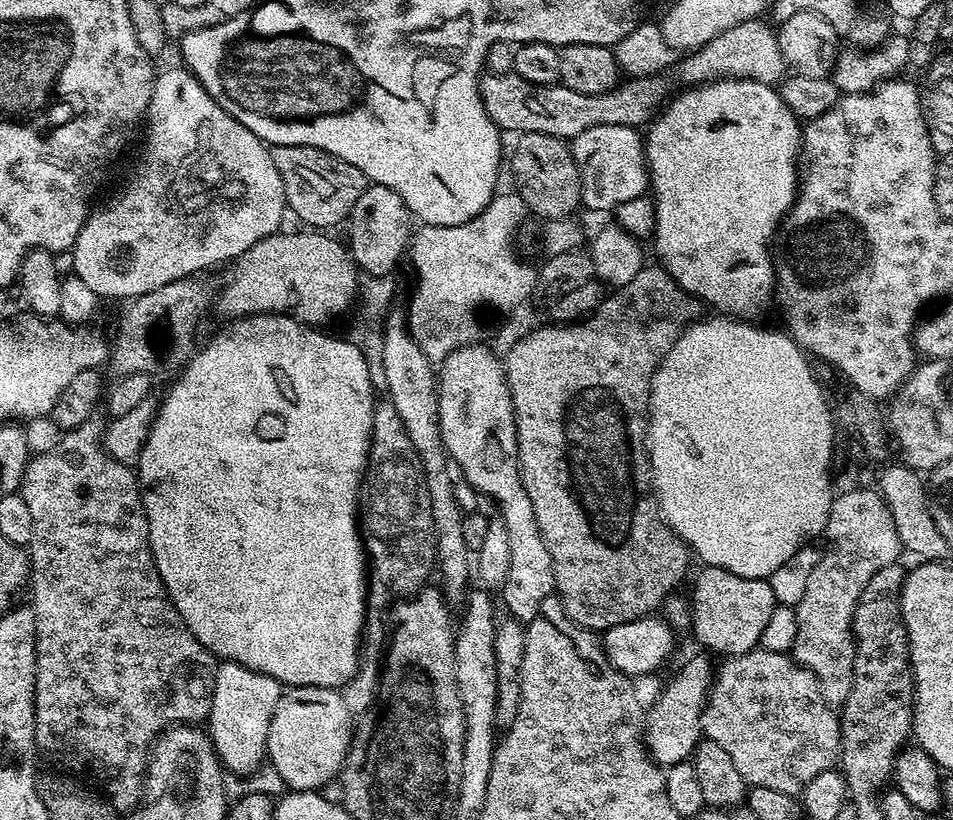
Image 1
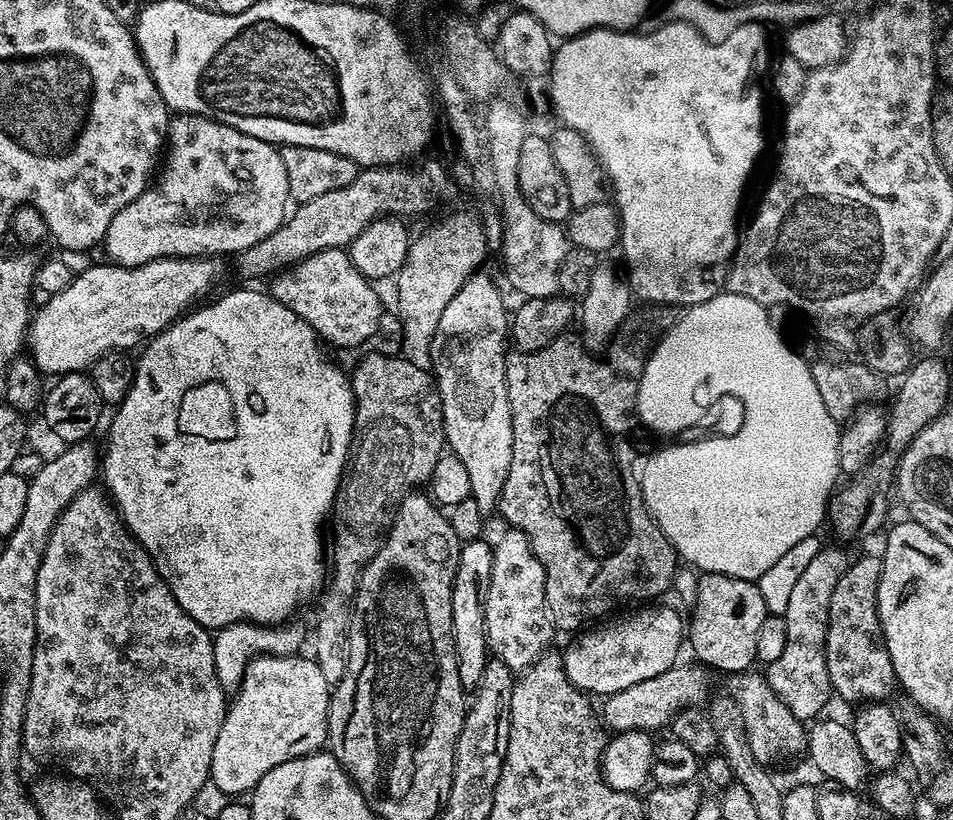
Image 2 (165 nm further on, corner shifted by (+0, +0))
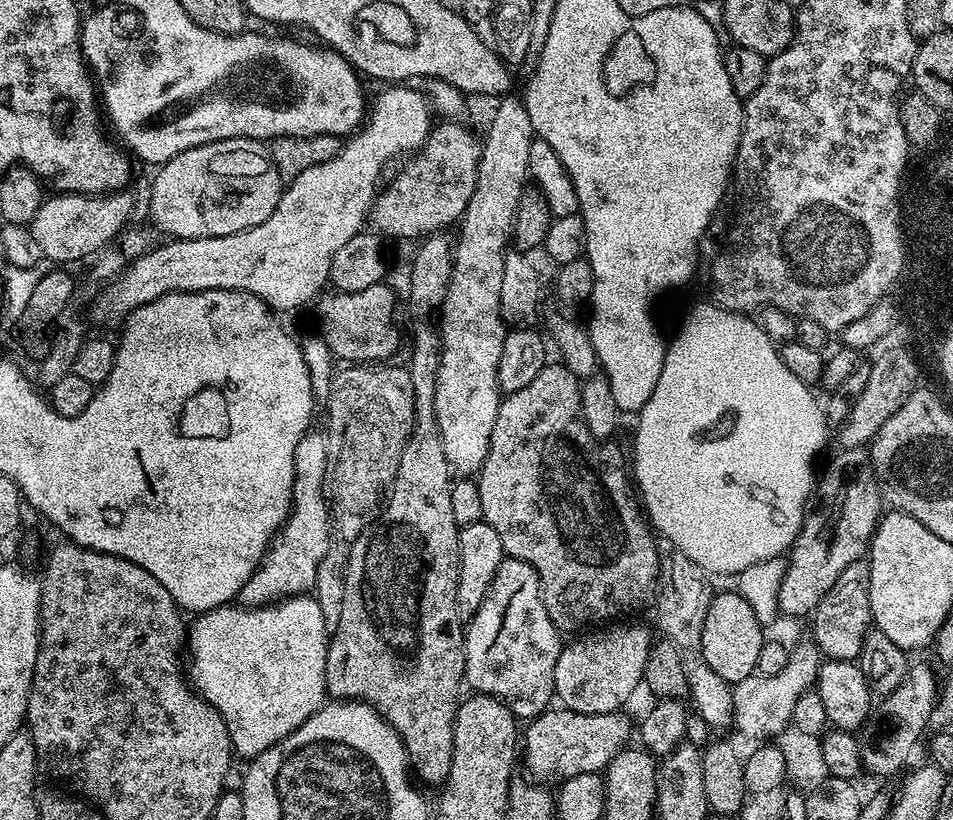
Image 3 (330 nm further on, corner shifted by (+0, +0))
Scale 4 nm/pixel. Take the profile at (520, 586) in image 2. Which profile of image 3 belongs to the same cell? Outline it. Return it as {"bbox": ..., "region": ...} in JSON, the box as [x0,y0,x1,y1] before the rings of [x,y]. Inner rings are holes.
{"bbox":[463,558,562,721],"region":[[[505,558],[482,606],[466,624],[463,679],[467,687],[473,693],[498,698],[521,721],[531,721],[556,696],[554,670],[561,647],[562,633],[546,614],[538,574],[526,562]]]}

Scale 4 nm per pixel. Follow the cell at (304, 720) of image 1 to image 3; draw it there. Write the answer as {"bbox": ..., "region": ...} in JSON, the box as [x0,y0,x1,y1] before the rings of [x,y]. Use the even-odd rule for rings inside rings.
{"bbox":[186,594,330,758],"region":[[[301,594],[298,596],[289,596],[287,598],[277,599],[275,602],[269,602],[258,608],[246,608],[243,606],[225,606],[223,608],[215,608],[209,612],[197,615],[196,620],[191,621],[190,627],[187,629],[186,636],[186,652],[192,655],[192,668],[190,664],[190,683],[197,692],[203,696],[206,702],[210,702],[218,710],[218,714],[222,714],[222,718],[228,727],[228,733],[232,739],[232,747],[235,755],[248,756],[247,758],[255,758],[270,746],[274,746],[282,738],[286,738],[294,730],[298,730],[298,726],[302,726],[302,722],[306,722],[306,718],[310,718],[320,709],[326,700],[326,654],[328,653],[328,645],[330,643],[330,629],[328,624],[322,618],[322,606],[318,606],[315,595]]]}

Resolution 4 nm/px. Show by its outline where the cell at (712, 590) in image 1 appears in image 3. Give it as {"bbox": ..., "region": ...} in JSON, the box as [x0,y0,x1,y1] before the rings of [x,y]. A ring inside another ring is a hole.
{"bbox":[702,590,765,685],"region":[[[737,590],[717,591],[713,595],[710,606],[706,610],[706,622],[702,626],[702,654],[706,658],[706,666],[710,666],[710,670],[714,670],[714,674],[718,674],[718,678],[734,685],[753,675],[756,672],[758,650],[762,650],[765,639],[765,629],[761,627],[758,618],[755,617],[755,610],[740,592]]]}

